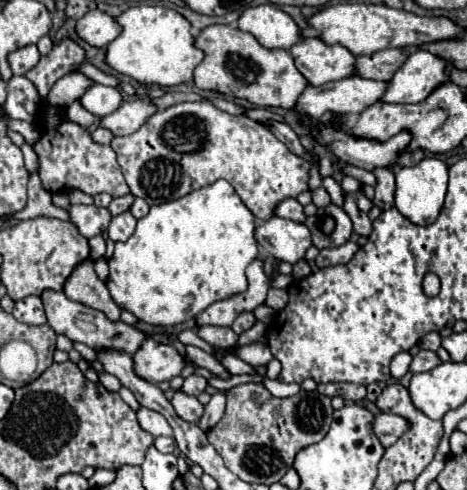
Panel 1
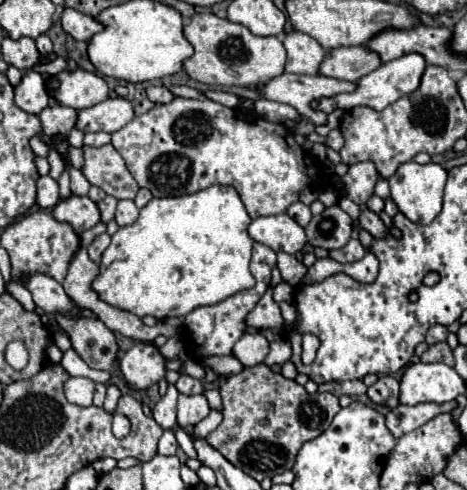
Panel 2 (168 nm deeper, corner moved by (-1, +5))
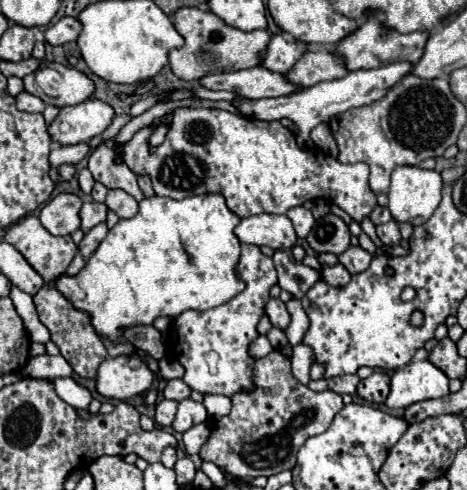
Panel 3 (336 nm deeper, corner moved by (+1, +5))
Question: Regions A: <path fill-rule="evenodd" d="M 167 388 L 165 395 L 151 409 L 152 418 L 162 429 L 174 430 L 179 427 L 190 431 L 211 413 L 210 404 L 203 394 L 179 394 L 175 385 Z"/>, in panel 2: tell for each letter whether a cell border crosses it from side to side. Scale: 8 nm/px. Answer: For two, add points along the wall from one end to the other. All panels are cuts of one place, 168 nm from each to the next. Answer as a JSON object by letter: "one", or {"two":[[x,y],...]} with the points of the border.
{"A":{"two":[[179,394],[176,400],[177,426]]}}

